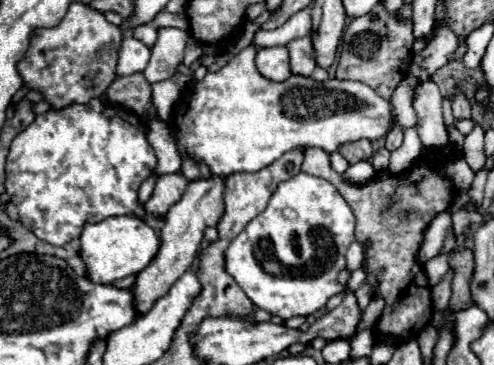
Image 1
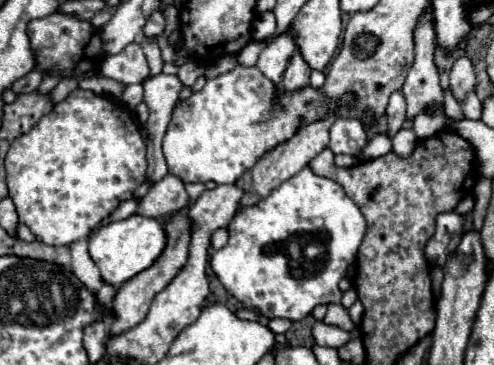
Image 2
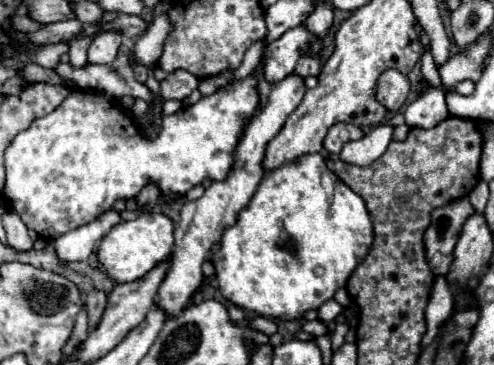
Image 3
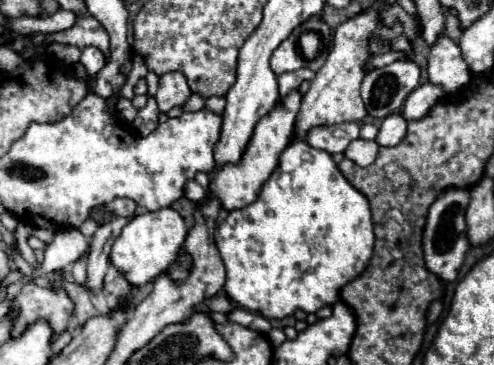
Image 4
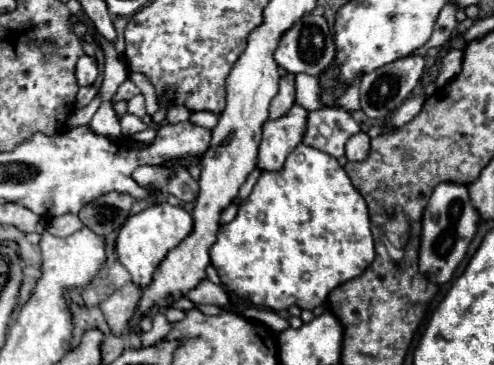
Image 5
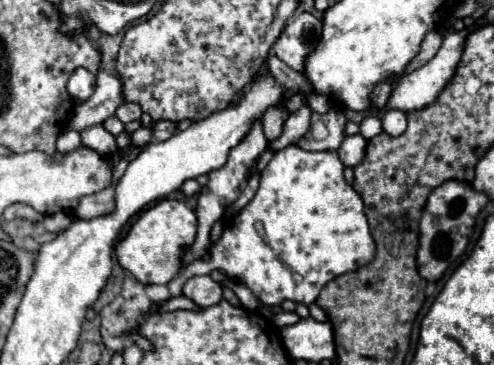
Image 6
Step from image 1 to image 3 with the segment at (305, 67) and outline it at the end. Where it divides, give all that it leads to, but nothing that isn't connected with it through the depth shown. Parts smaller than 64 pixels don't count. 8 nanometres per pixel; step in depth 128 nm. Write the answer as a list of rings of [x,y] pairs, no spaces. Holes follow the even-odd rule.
[[[290,74],[282,82],[272,86],[268,106],[264,108],[264,112],[260,112],[258,116],[254,116],[248,122],[244,136],[240,138],[240,144],[234,152],[234,164],[232,164],[228,176],[224,180],[214,180],[206,188],[202,198],[198,198],[194,202],[188,202],[188,200],[184,202],[184,206],[180,210],[180,222],[174,230],[174,250],[172,250],[170,266],[168,266],[166,278],[162,280],[160,290],[158,290],[158,294],[160,294],[158,304],[160,304],[160,308],[164,308],[164,312],[168,312],[168,316],[178,316],[184,310],[184,304],[188,302],[188,298],[202,284],[202,262],[210,254],[212,244],[216,244],[220,240],[224,228],[228,224],[234,224],[240,210],[248,206],[250,198],[254,196],[254,192],[264,176],[262,162],[266,156],[266,146],[282,130],[286,118],[302,102],[304,92],[306,92],[304,80],[298,78],[296,74]]]

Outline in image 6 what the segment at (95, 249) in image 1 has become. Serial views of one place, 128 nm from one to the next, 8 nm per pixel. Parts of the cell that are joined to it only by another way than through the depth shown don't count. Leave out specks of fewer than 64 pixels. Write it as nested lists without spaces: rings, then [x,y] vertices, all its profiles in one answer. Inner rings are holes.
[[[160,200],[154,206],[150,206],[148,210],[144,210],[138,220],[132,224],[130,232],[126,234],[126,238],[122,238],[116,244],[116,256],[118,262],[124,270],[132,272],[136,276],[136,280],[140,280],[142,284],[168,284],[184,266],[184,254],[186,248],[194,242],[196,238],[196,214],[194,210],[190,210],[182,200]]]

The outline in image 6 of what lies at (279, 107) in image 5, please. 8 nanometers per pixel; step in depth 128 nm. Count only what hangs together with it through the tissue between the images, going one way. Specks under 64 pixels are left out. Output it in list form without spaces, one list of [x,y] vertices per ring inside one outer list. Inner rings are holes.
[[[268,108],[268,112],[262,116],[264,136],[268,142],[274,142],[276,138],[282,136],[282,126],[286,118],[288,118],[288,112],[284,112],[284,108]]]

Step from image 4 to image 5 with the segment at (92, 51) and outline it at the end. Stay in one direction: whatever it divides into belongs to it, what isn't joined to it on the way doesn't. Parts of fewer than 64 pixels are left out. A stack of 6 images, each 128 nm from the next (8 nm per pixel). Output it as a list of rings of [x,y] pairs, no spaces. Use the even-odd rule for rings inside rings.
[[[82,56],[76,64],[76,82],[78,86],[92,86],[98,76],[98,64],[90,56]]]

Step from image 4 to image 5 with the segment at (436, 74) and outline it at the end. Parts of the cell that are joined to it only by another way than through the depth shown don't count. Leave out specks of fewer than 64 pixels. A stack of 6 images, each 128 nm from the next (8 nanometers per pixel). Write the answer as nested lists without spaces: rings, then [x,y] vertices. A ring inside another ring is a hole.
[[[462,50],[456,52],[448,52],[442,60],[442,70],[438,76],[438,86],[446,84],[448,80],[452,80],[452,76],[456,76],[456,72],[460,72],[460,60],[462,60]]]

